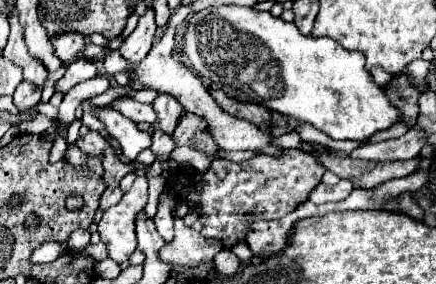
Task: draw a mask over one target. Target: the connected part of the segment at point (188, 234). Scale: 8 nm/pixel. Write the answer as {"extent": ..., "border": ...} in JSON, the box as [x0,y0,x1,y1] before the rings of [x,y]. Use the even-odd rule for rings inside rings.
{"extent":[161,209,223,266],"border":[[[176,209],[173,211],[175,238],[173,242],[165,244],[161,248],[161,260],[171,264],[171,266],[197,266],[201,262],[211,262],[217,252],[223,250],[221,242],[217,238],[205,238],[203,234],[195,232],[193,228],[183,226],[182,218],[176,215]],[[171,260],[183,260],[183,262],[171,262]]]}

